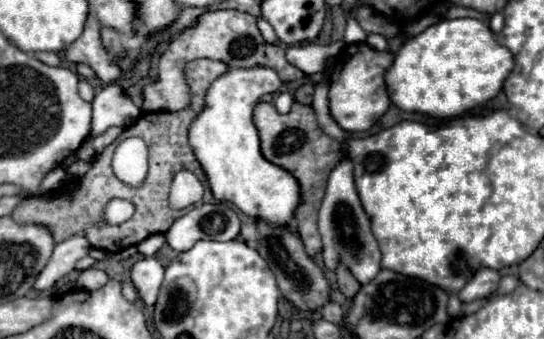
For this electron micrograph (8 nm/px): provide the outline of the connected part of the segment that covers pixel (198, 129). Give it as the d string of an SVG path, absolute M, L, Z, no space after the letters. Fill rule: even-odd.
M271 67L227 69L205 95L205 107L189 127L189 145L207 173L215 199L239 207L245 215L261 217L271 225L289 225L299 205L299 183L285 169L271 165L259 149L253 109L265 93L275 93L281 79Z

